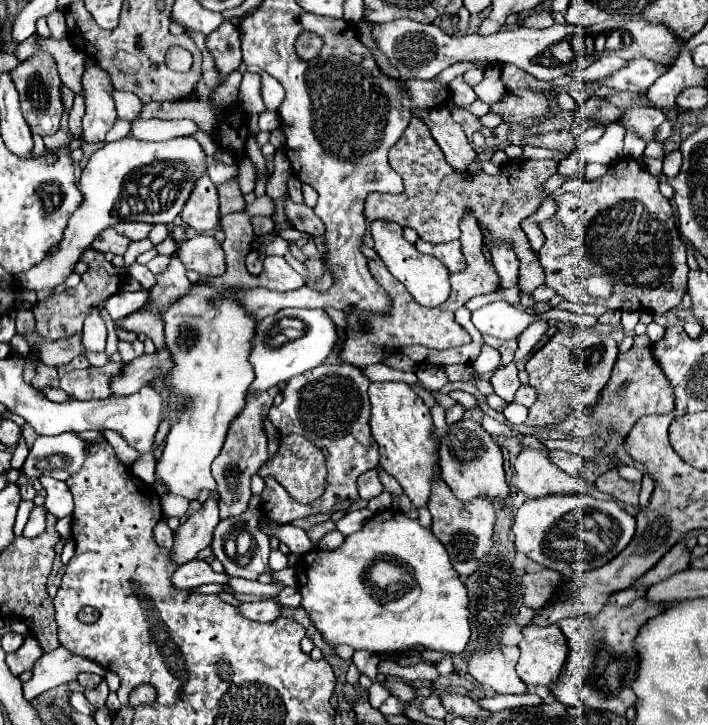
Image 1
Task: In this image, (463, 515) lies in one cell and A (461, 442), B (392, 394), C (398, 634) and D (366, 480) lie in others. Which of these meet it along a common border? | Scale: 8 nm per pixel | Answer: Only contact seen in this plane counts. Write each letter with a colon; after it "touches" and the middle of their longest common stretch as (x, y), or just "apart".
A: touches (458, 497)
B: touches (430, 489)
C: touches (447, 553)
D: apart

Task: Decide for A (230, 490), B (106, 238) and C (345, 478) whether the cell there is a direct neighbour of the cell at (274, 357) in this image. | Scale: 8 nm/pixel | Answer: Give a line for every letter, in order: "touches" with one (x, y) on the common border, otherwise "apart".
A: touches (262, 391)
B: apart
C: touches (305, 372)

